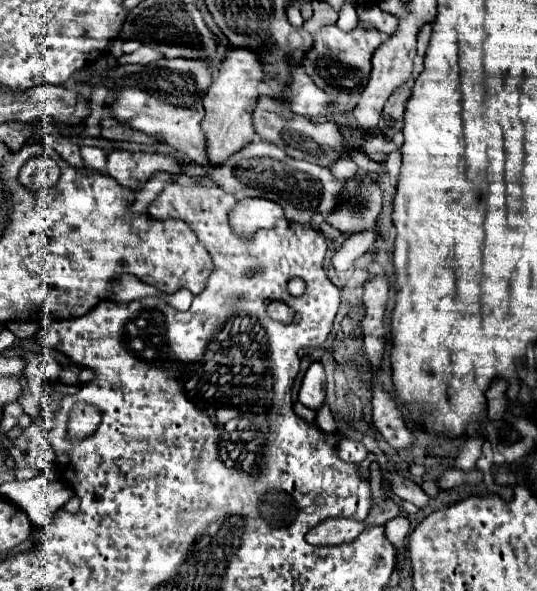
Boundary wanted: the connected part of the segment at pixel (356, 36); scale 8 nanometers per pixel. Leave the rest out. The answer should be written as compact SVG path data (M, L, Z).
M329 25L317 31L313 39L315 39L315 45L303 59L305 73L331 97L339 97L343 91L361 93L371 75L373 51L381 41L385 41L385 37L377 29L355 27L351 33L343 33L335 25Z

